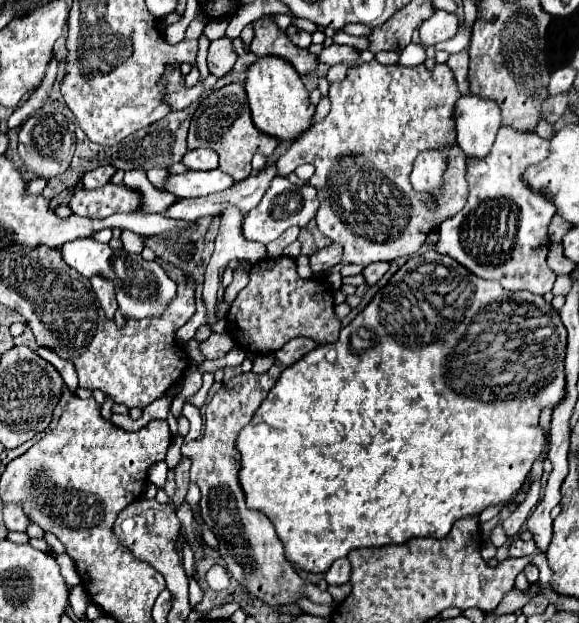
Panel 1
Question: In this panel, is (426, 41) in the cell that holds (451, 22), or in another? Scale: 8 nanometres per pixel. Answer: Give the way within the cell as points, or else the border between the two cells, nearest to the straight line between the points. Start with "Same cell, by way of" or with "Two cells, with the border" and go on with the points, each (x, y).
Same cell, by way of (428, 36)

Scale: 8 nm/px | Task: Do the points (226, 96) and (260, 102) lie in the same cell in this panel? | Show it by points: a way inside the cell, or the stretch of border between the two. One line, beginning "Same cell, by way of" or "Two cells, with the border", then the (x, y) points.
Two cells, with the border (244, 83), (251, 110), (251, 119), (255, 127), (259, 131), (277, 138), (279, 141)

